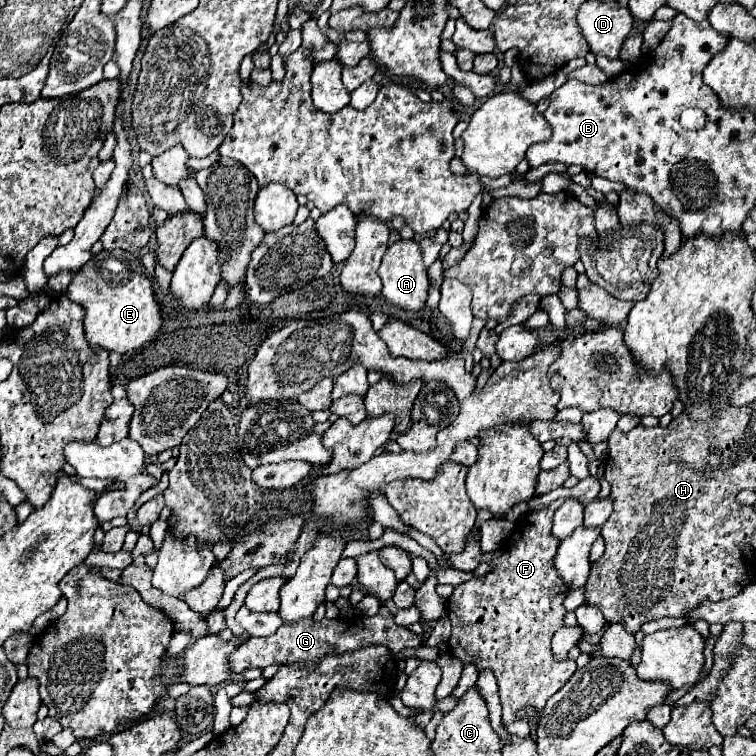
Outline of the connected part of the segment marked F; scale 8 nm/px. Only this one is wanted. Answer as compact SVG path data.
M559 498L551 502L549 506L543 506L531 512L531 520L525 518L523 522L517 524L515 532L511 534L509 542L503 546L503 550L495 550L485 556L479 548L479 532L471 530L465 540L465 550L461 554L451 554L451 556L483 556L483 560L495 564L493 572L489 572L487 576L473 578L469 582L459 584L449 598L447 610L449 610L449 620L453 624L453 632L449 638L451 654L459 658L463 664L475 664L479 670L489 668L495 672L497 684L499 684L501 706L503 706L503 722L515 722L517 720L515 714L523 706L535 706L541 712L545 702L559 688L563 688L563 684L575 672L573 660L555 662L553 652L551 652L551 634L555 634L555 630L561 628L563 624L563 616L567 612L563 606L563 598L567 596L567 590L569 590L565 588L565 582L553 568L559 540L551 536L551 526L553 526L553 514L561 504L563 500Z

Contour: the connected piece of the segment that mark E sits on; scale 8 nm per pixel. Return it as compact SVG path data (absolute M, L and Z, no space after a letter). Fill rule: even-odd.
M113 250L113 252L101 252L97 256L93 256L79 272L77 276L71 280L67 294L73 302L81 304L87 314L85 314L85 338L89 342L89 346L97 352L97 350L105 350L105 352L119 352L119 354L127 354L133 350L143 348L145 344L149 344L151 340L155 340L155 336L159 334L159 330L163 328L163 316L161 316L161 304L155 298L153 292L153 280L145 274L145 270L141 270L141 262L135 254L123 252L123 250Z

